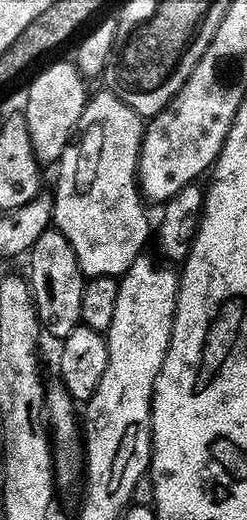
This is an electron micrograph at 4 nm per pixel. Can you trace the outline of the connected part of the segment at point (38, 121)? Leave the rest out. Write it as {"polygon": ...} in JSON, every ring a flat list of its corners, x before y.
{"polygon":[[74,62,55,63,47,67,31,83,27,91,27,109,29,137,36,158,40,164,58,164,63,150,70,147,71,140,79,130,79,122,89,102,87,95,88,80,83,77]]}

